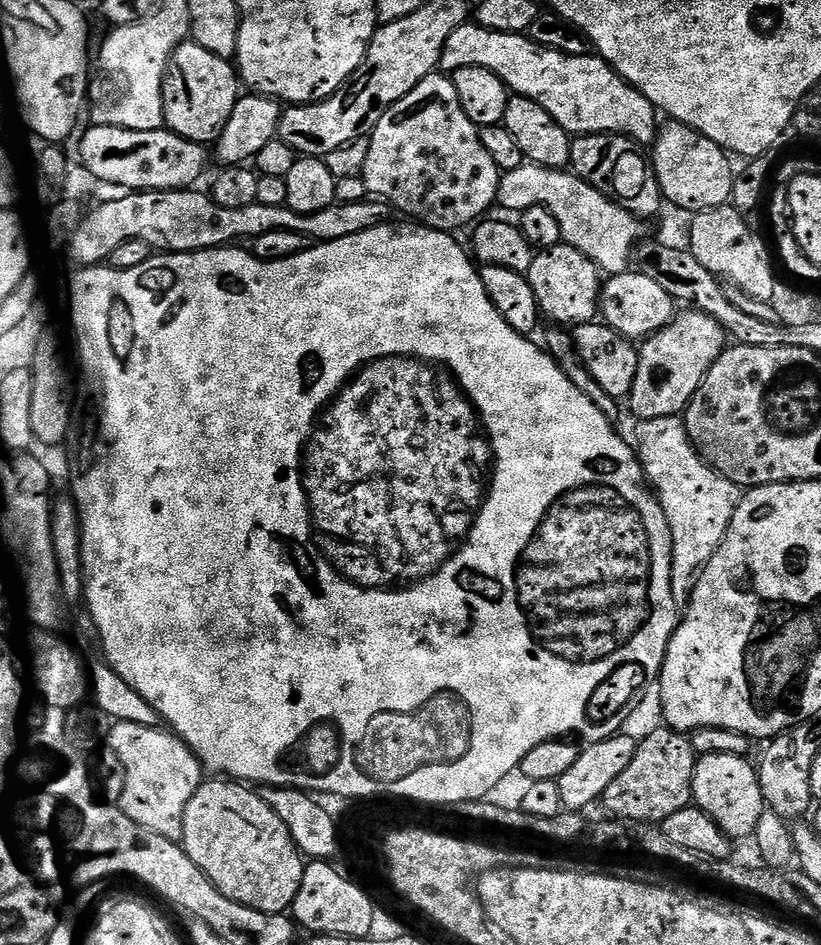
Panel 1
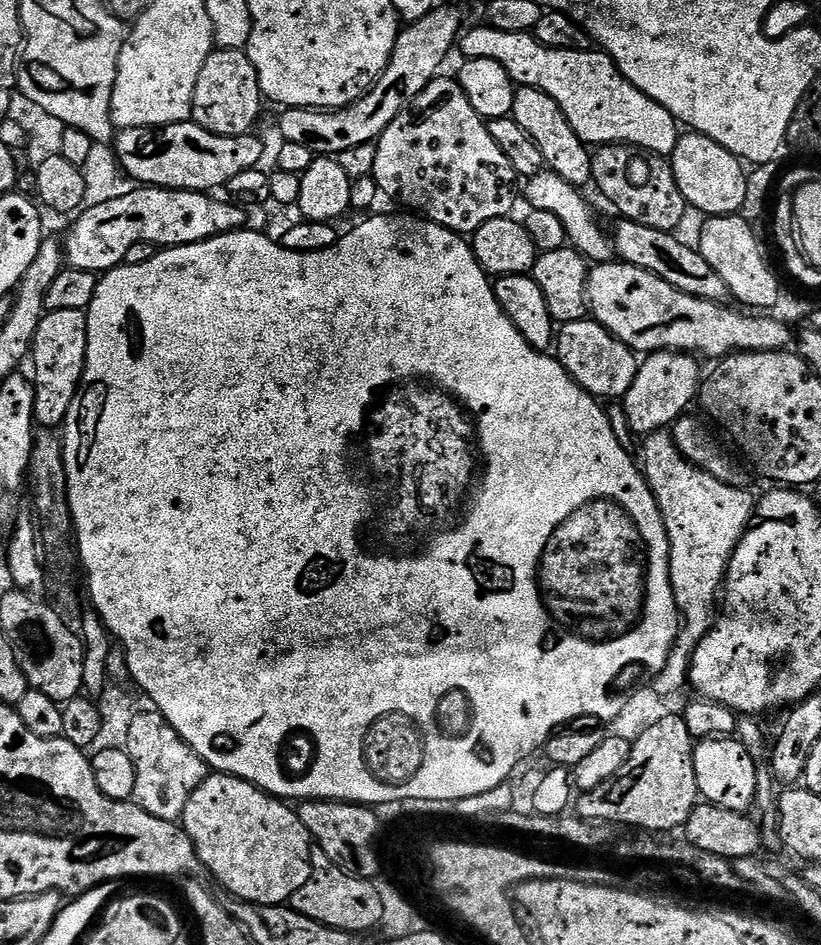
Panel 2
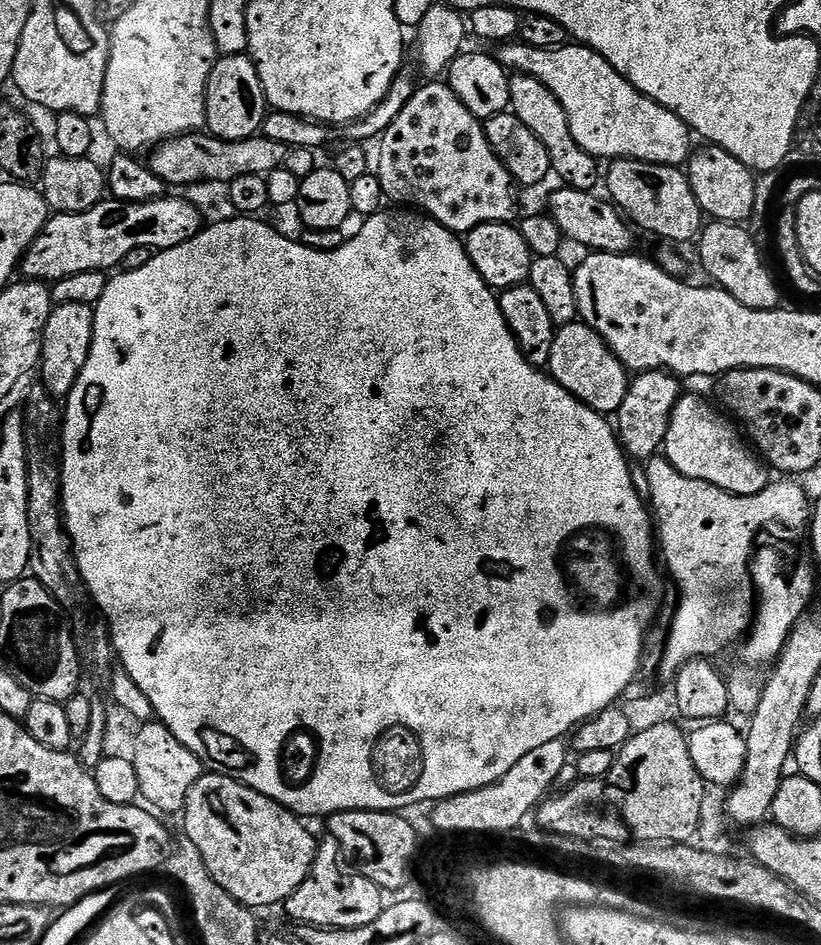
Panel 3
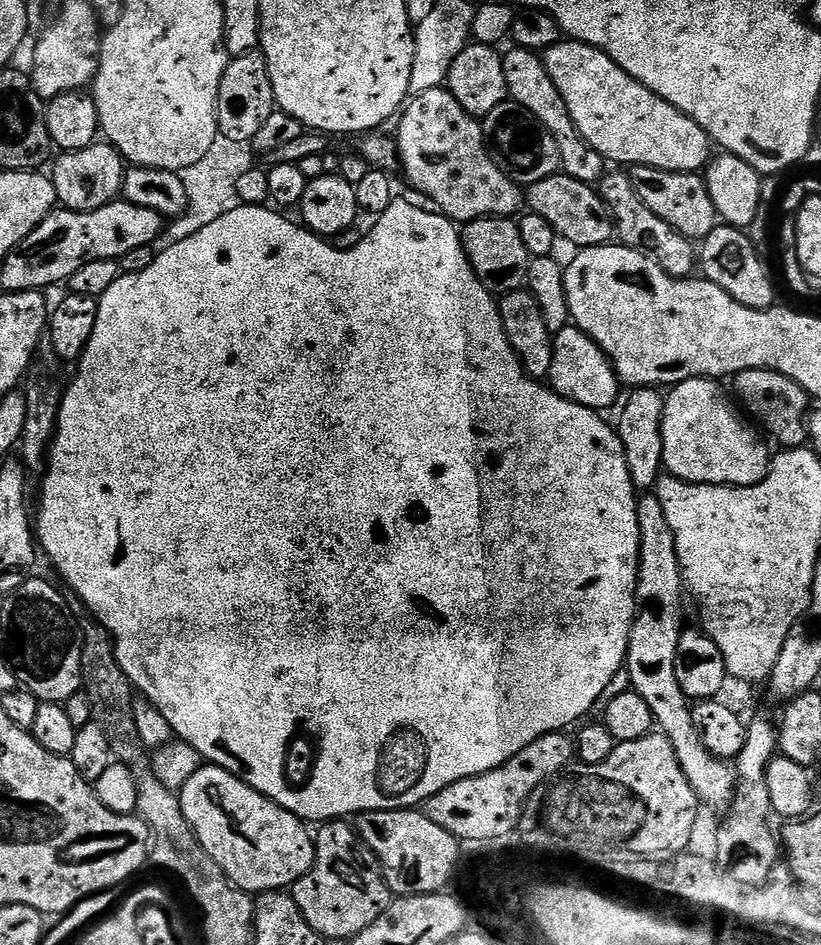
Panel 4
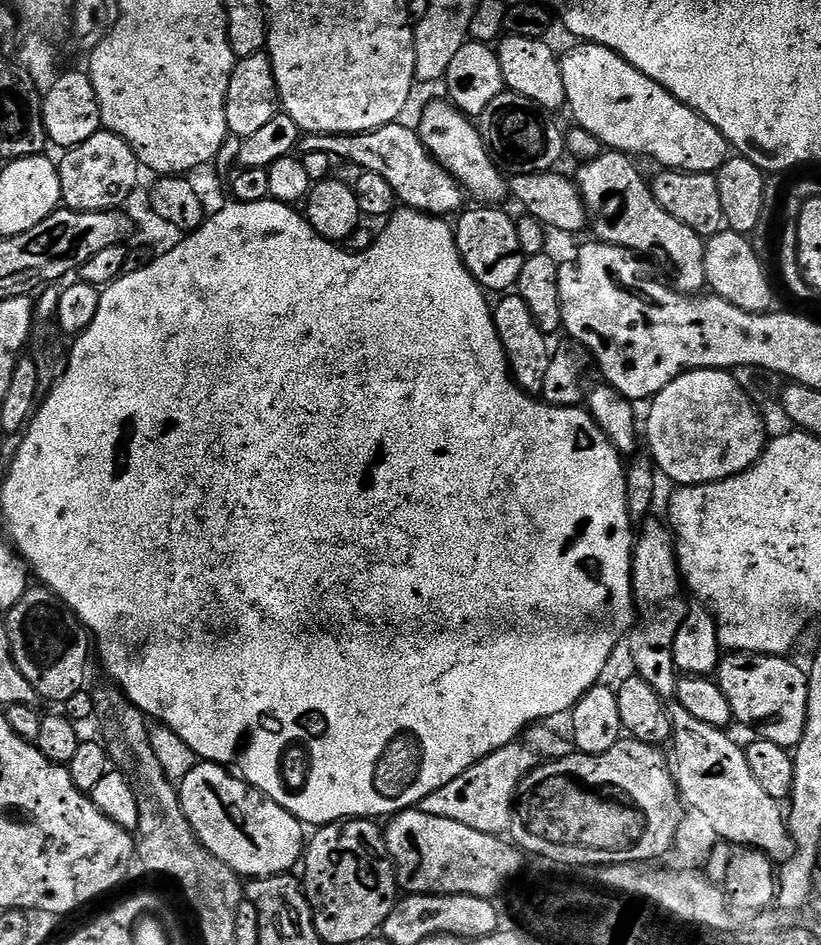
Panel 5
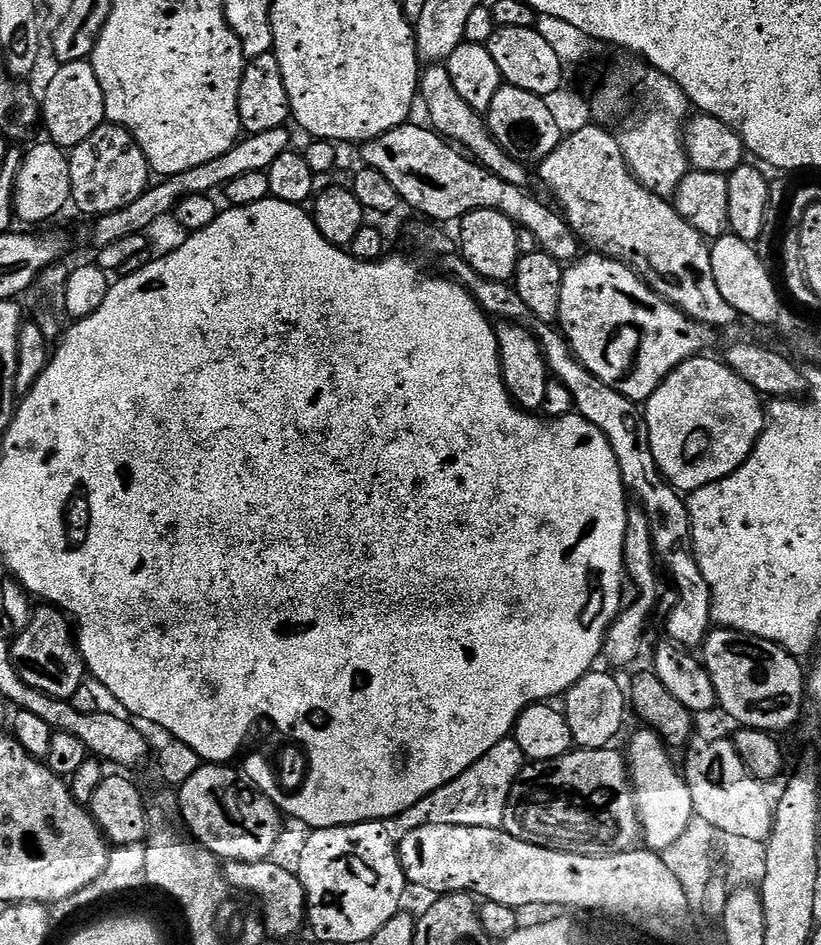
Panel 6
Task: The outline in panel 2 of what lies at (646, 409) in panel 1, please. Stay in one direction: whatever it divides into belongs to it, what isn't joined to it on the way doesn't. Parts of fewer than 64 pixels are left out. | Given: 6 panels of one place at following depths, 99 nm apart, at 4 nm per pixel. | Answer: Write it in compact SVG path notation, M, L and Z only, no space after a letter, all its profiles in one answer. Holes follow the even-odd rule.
M653 352L643 357L637 367L634 386L622 398L629 426L637 437L667 429L685 415L698 396L702 383L701 361L686 352Z

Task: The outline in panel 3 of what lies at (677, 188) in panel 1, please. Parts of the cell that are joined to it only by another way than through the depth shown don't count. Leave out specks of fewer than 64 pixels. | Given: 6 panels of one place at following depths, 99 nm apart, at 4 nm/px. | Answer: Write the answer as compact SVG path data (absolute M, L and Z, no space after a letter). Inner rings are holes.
M700 146L688 158L686 175L705 217L725 224L740 224L752 219L756 176L734 154L715 146Z

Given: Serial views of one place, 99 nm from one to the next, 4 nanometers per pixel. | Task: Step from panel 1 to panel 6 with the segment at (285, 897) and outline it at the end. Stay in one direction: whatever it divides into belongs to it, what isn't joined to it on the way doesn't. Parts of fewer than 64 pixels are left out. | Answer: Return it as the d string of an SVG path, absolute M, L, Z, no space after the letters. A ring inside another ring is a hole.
M202 764L184 784L179 785L177 800L183 820L188 831L193 835L193 839L199 841L221 861L244 861L253 864L271 859L274 854L272 852L280 840L282 822L284 822L283 815L267 795L245 781L240 782L237 772L231 768L229 765Z

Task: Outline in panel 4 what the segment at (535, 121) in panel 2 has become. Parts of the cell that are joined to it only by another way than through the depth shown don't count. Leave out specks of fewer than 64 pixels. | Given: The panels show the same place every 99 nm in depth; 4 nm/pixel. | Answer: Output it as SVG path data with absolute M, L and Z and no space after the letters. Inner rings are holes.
M517 46L510 48L502 56L509 97L530 110L530 114L534 114L534 118L538 118L538 122L542 122L542 126L546 126L546 130L554 134L554 142L558 142L560 167L565 175L578 182L599 185L606 175L604 156L598 154L598 150L594 150L594 146L590 146L590 142L586 142L586 138L582 138L582 134L574 126L574 118L570 118L570 110L566 110L566 102L562 94L558 94L558 86L554 86L543 59L530 49Z

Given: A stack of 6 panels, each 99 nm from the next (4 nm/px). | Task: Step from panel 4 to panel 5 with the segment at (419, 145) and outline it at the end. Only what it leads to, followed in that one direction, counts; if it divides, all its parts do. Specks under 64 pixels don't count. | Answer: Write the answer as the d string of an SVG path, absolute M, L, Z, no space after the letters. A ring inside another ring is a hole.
M447 99L432 100L424 108L418 123L420 140L428 153L453 176L477 205L500 206L508 200L509 181L490 158L480 137L479 127Z

